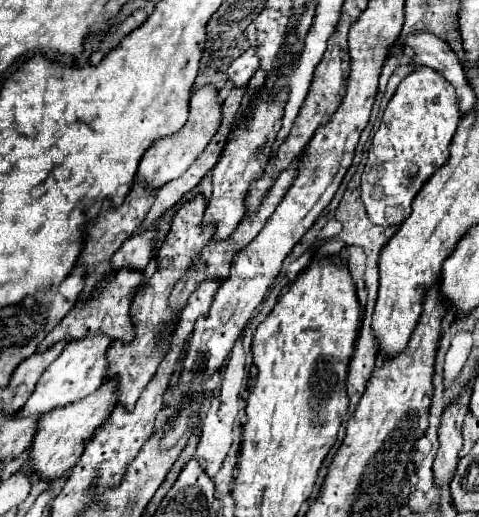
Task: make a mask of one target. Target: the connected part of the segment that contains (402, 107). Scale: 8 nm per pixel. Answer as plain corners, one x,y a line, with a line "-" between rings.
428,67
414,69
390,99
382,123
372,137
362,173
362,203
374,225
398,227
412,211
412,199
428,177
450,157
450,141
460,123
454,87

